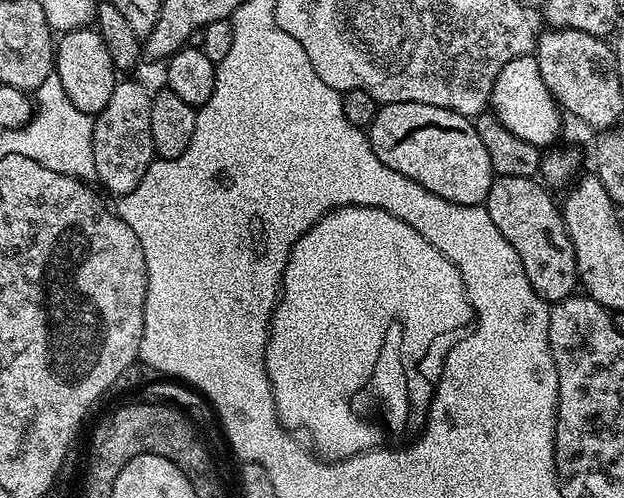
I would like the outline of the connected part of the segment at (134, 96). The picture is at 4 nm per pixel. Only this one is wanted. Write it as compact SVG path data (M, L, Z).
M131 77L124 79L127 79L124 83L123 80L116 82L113 97L109 97L109 105L105 105L105 109L94 116L93 125L95 179L104 192L112 191L115 197L137 189L141 177L145 177L149 165L156 158L149 125L152 92L134 83Z

